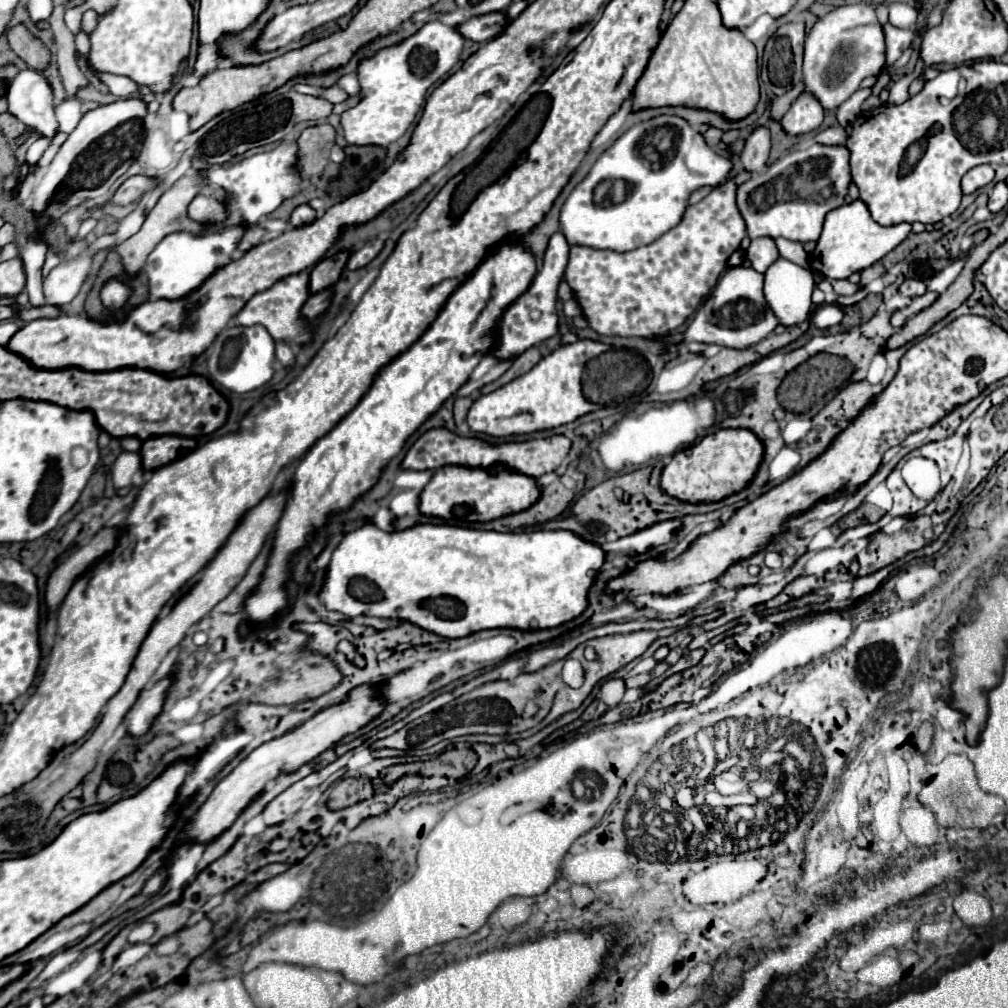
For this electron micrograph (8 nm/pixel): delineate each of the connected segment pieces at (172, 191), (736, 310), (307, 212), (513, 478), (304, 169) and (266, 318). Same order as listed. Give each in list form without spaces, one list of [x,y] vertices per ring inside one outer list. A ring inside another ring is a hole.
[[[200,177],[178,179],[178,181],[158,199],[156,207],[148,213],[148,217],[146,217],[144,225],[140,227],[140,231],[138,231],[136,235],[132,235],[130,239],[126,239],[126,241],[122,241],[120,245],[114,247],[114,249],[122,255],[126,273],[128,273],[130,277],[134,277],[134,275],[142,269],[142,265],[144,265],[146,257],[150,255],[150,251],[152,251],[166,235],[176,233],[176,231],[190,231],[190,233],[194,233],[194,235],[204,235],[204,231],[206,231],[204,225],[200,225],[200,223],[196,223],[196,221],[190,221],[190,217],[188,217],[188,213],[186,213],[186,207],[188,207],[188,203],[194,199],[194,195],[200,191],[200,185],[202,185],[202,179],[200,179]]]
[[[730,267],[720,277],[714,291],[706,297],[706,301],[698,307],[692,321],[688,323],[684,333],[674,333],[672,343],[678,345],[682,341],[698,341],[698,343],[716,343],[732,349],[744,349],[756,345],[760,339],[770,335],[778,323],[776,315],[768,303],[764,303],[764,273],[758,273],[752,267]]]
[[[300,205],[294,209],[292,217],[290,217],[290,225],[292,227],[304,227],[308,223],[312,223],[316,219],[316,211],[310,205]]]
[[[442,467],[434,473],[432,481],[420,495],[420,513],[440,517],[440,519],[464,519],[470,523],[486,523],[512,515],[516,511],[526,511],[540,499],[540,487],[534,477],[508,471],[508,467],[488,467],[488,471],[468,471],[468,467]]]
[[[330,123],[306,127],[298,137],[298,153],[296,153],[296,167],[304,179],[314,179],[322,175],[326,163],[330,161],[330,149],[334,145],[336,133]]]
[[[308,271],[296,273],[296,275],[288,275],[284,279],[280,279],[278,283],[274,283],[270,289],[256,293],[246,307],[236,315],[240,325],[264,325],[268,329],[268,333],[276,339],[276,341],[294,341],[298,345],[308,343],[310,341],[310,327],[308,321],[302,319],[300,309],[306,303],[306,299],[310,297],[308,291]]]

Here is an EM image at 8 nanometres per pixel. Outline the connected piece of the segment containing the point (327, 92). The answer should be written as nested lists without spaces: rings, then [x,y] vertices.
[[[338,85],[324,87],[324,89],[320,89],[320,93],[322,93],[322,97],[328,99],[330,103],[342,103],[342,101],[348,99],[348,93],[346,93],[342,87],[338,87]]]

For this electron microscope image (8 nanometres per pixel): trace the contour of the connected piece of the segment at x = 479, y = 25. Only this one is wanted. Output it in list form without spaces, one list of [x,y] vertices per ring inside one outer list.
[[[488,13],[488,15],[470,17],[468,21],[460,23],[456,29],[460,31],[460,35],[464,39],[484,43],[484,41],[494,39],[504,29],[506,23],[508,23],[508,19],[502,13]]]

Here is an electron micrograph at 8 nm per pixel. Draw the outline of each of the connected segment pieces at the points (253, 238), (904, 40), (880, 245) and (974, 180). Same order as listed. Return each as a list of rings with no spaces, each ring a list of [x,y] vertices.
[[[252,227],[252,231],[244,231],[244,239],[240,239],[240,251],[248,251],[248,249],[252,249],[252,247],[256,247],[260,241],[262,241],[262,237],[264,237],[264,229],[260,229],[260,227]]]
[[[886,23],[883,26],[883,32],[886,42],[886,62],[888,65],[894,64],[910,46],[910,41],[913,40],[913,31],[902,31],[896,27]]]
[[[858,199],[850,205],[842,205],[826,215],[824,231],[816,243],[816,249],[810,253],[810,265],[816,273],[824,273],[828,279],[846,279],[854,271],[864,271],[878,259],[882,259],[888,251],[900,245],[910,233],[908,223],[900,223],[896,227],[882,227],[872,217],[868,207]]]
[[[978,165],[974,169],[970,169],[964,177],[962,177],[962,193],[968,195],[968,193],[974,193],[978,191],[980,187],[988,185],[992,179],[994,179],[994,169],[992,165]]]

